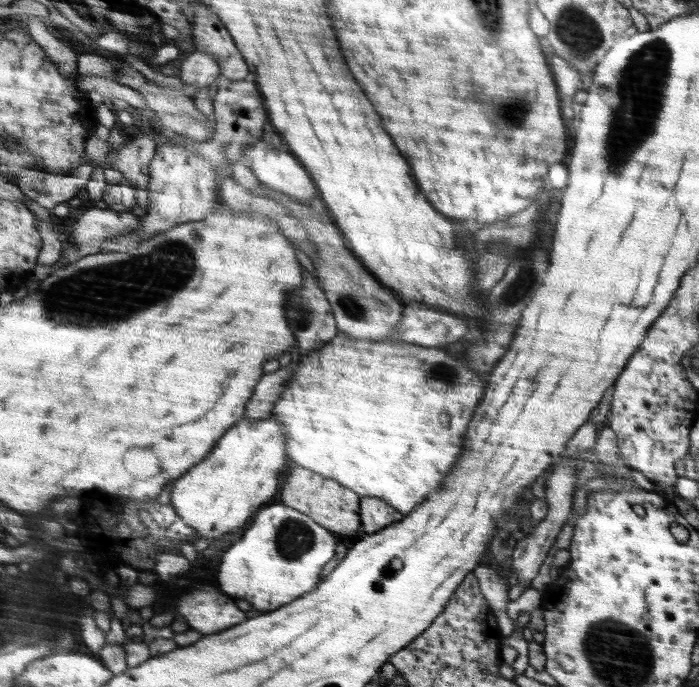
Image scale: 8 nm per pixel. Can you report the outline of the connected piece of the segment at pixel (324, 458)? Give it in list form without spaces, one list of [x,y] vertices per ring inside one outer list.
[[[338,336],[330,340],[324,348],[318,348],[312,354],[304,356],[300,362],[302,366],[294,370],[294,378],[290,380],[288,388],[284,390],[280,402],[276,402],[272,412],[272,416],[278,416],[278,421],[284,424],[284,432],[288,436],[287,455],[292,464],[320,472],[320,475],[328,476],[330,479],[340,480],[340,485],[352,488],[360,496],[372,496],[372,498],[384,500],[386,504],[392,504],[392,508],[400,508],[399,511],[404,512],[403,516],[414,512],[414,508],[422,504],[428,498],[428,494],[440,490],[452,464],[456,464],[456,460],[462,454],[460,448],[464,448],[464,436],[466,436],[468,424],[488,386],[486,380],[482,380],[472,370],[468,370],[460,360],[448,356],[444,350],[438,350],[438,348],[420,348],[412,344],[386,344],[386,342],[372,342],[372,340],[350,342]]]

